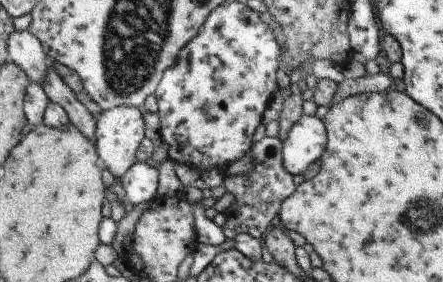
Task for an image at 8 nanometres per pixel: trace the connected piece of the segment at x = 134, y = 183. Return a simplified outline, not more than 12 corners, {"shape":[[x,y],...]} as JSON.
{"shape":[[138,161],[120,181],[133,206],[158,199],[159,171]]}

